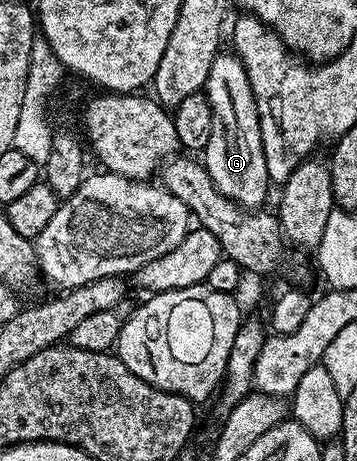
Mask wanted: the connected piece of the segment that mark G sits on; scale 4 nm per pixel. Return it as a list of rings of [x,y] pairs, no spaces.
[[[235,53],[224,54],[217,54],[208,74],[206,94],[212,106],[212,128],[202,152],[202,162],[214,185],[218,185],[226,198],[242,207],[256,209],[263,204],[260,202],[267,197],[270,188],[258,109],[242,61]]]

